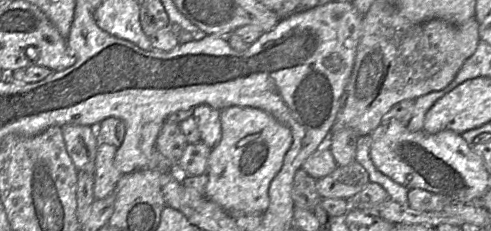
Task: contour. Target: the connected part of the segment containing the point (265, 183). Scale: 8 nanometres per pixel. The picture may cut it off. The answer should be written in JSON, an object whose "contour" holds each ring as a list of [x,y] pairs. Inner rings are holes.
{"contour":[[[231,106],[221,113],[222,138],[211,150],[205,196],[226,212],[264,213],[269,204],[269,187],[282,168],[292,144],[288,127],[267,112],[253,107]]]}

